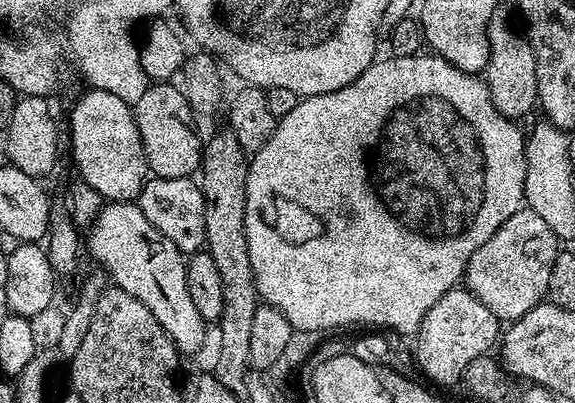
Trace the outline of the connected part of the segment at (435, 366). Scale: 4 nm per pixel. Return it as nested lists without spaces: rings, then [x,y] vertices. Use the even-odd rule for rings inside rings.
[[[456,286],[444,293],[444,297],[440,297],[440,301],[428,309],[428,313],[424,313],[413,340],[412,354],[419,372],[427,375],[431,384],[454,383],[465,376],[468,364],[476,361],[476,357],[493,352],[499,339],[500,321],[491,313],[488,305],[481,303],[472,292]]]

